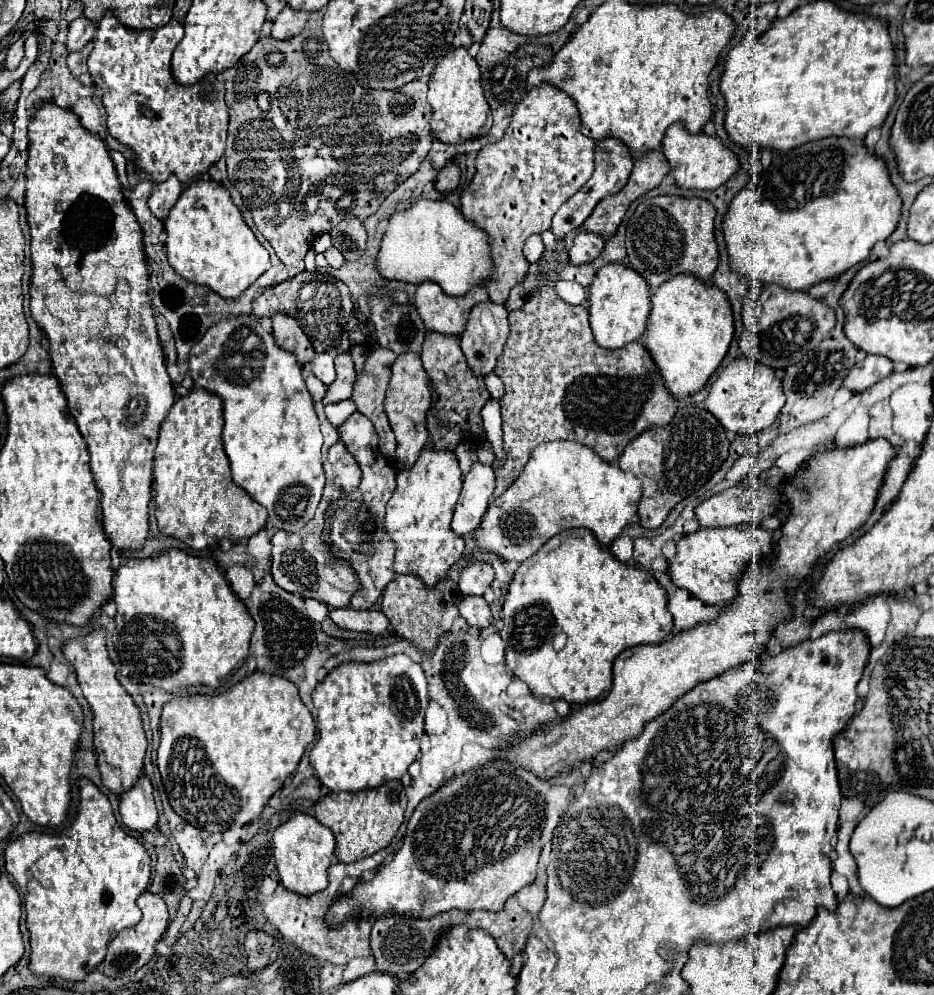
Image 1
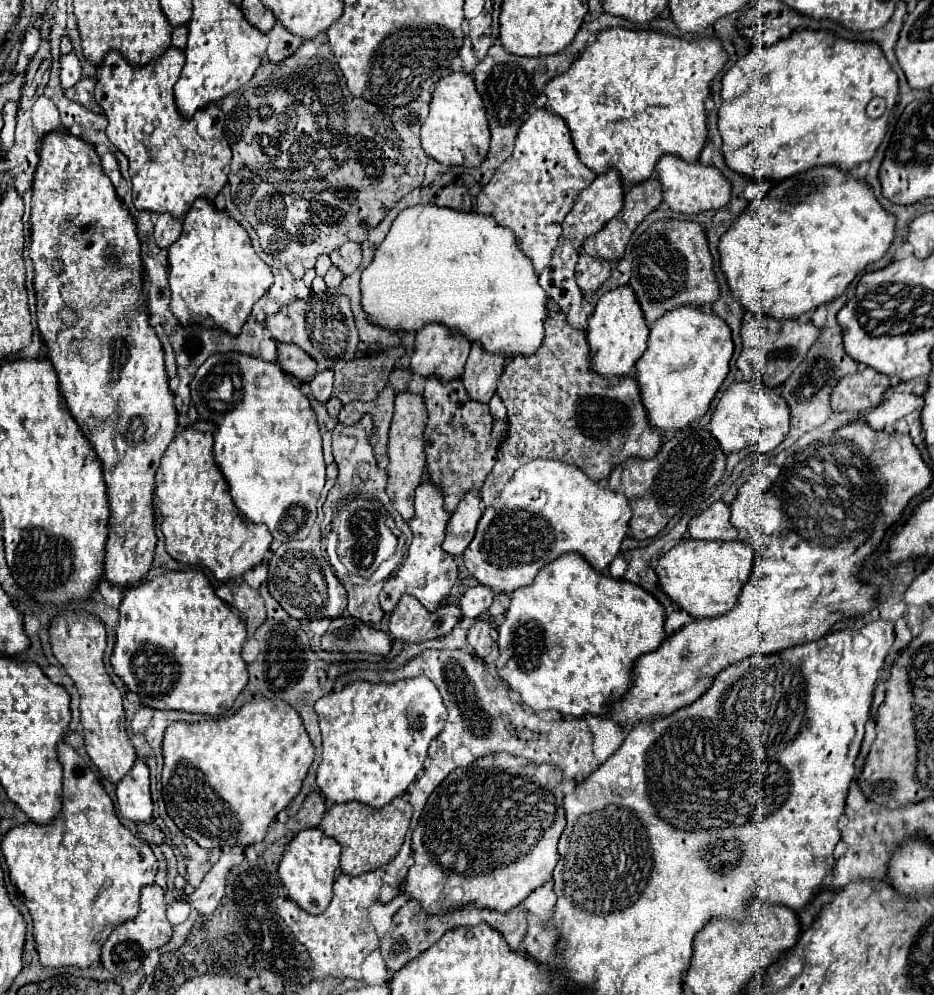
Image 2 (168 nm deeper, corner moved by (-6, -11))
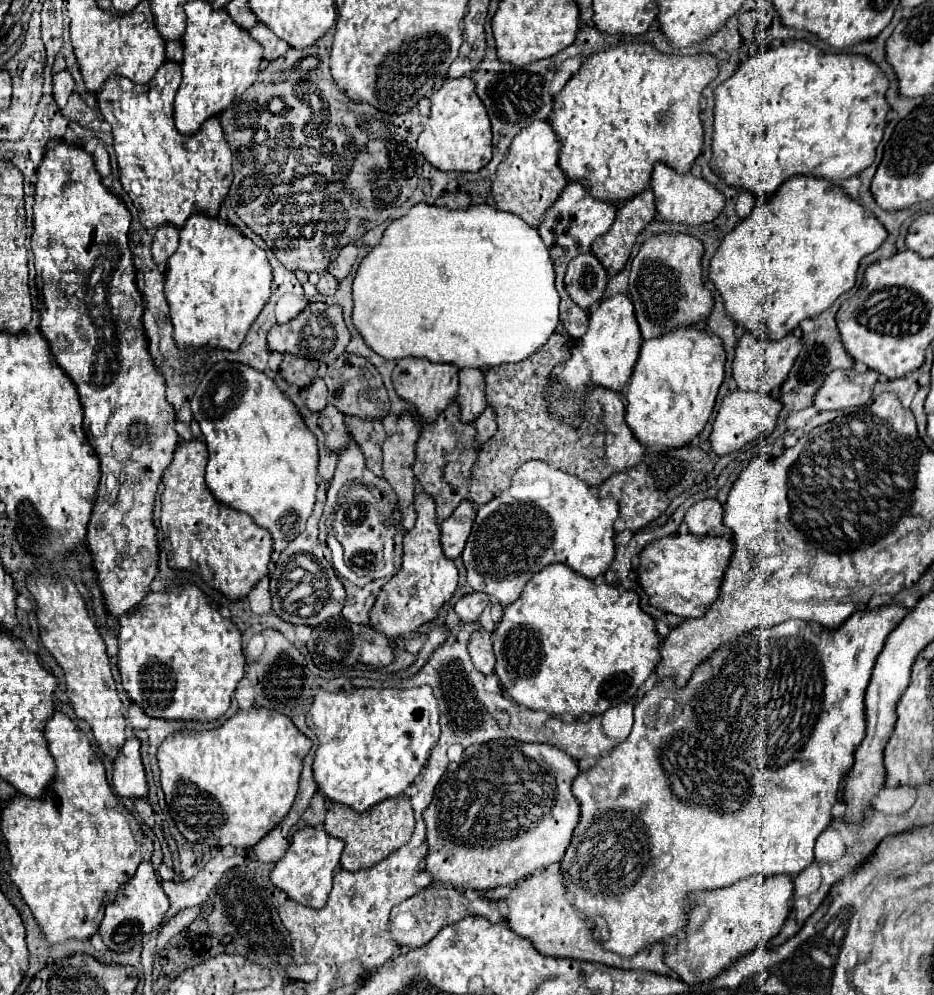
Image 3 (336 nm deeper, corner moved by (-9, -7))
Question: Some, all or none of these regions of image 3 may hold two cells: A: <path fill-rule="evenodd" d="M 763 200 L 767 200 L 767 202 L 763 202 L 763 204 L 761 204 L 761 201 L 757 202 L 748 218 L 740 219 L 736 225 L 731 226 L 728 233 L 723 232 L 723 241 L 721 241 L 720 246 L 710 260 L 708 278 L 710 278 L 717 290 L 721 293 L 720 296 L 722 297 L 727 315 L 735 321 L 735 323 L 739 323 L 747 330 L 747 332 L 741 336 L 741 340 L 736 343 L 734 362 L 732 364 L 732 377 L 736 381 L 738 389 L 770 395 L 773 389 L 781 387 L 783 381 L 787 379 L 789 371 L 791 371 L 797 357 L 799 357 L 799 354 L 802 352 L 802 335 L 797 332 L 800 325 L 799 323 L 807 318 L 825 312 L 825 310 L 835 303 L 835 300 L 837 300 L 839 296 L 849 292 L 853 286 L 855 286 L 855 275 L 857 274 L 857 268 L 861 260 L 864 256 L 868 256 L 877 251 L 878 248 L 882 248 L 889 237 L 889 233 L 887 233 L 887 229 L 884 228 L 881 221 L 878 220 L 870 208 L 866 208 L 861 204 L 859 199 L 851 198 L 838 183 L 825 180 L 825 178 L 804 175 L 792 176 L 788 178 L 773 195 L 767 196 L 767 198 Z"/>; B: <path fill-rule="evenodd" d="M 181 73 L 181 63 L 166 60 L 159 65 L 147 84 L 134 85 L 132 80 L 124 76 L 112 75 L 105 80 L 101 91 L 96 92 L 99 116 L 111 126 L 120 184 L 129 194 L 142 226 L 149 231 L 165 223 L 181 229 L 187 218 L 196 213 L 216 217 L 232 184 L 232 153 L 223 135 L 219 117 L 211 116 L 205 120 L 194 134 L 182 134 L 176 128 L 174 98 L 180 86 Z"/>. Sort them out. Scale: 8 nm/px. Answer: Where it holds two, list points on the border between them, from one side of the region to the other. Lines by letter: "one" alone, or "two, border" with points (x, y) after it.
A: two, border (747, 330), (769, 340), (778, 339), (789, 331), (796, 330)
B: one

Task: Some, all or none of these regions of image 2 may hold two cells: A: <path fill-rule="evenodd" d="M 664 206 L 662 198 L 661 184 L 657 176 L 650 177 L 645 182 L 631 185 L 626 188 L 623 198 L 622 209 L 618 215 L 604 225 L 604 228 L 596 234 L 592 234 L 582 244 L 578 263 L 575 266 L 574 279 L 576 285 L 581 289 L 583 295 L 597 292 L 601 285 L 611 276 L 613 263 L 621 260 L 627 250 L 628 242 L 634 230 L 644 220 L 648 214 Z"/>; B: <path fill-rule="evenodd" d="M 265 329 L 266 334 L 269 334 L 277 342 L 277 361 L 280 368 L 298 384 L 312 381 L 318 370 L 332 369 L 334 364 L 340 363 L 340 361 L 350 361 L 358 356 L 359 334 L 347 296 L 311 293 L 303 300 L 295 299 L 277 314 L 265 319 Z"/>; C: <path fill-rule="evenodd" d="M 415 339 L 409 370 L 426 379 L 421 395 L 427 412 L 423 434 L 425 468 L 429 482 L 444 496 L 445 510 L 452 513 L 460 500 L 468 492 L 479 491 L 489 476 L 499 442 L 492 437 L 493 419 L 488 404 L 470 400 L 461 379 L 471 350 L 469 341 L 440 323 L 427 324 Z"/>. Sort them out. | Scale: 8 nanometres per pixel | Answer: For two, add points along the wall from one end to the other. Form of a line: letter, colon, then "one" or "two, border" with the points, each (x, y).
A: two, border (581, 253), (603, 257), (612, 263)
B: two, border (277, 343), (293, 343), (300, 347), (316, 363), (318, 369)
C: two, border (426, 379), (430, 376), (434, 376), (443, 382), (460, 379)

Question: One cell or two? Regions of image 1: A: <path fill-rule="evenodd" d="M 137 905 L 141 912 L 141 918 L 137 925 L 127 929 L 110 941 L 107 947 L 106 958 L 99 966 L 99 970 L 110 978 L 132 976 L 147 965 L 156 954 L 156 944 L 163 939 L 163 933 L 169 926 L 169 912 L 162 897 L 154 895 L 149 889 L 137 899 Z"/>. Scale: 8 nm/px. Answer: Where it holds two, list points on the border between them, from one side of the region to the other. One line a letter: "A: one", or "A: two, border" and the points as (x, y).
A: one

